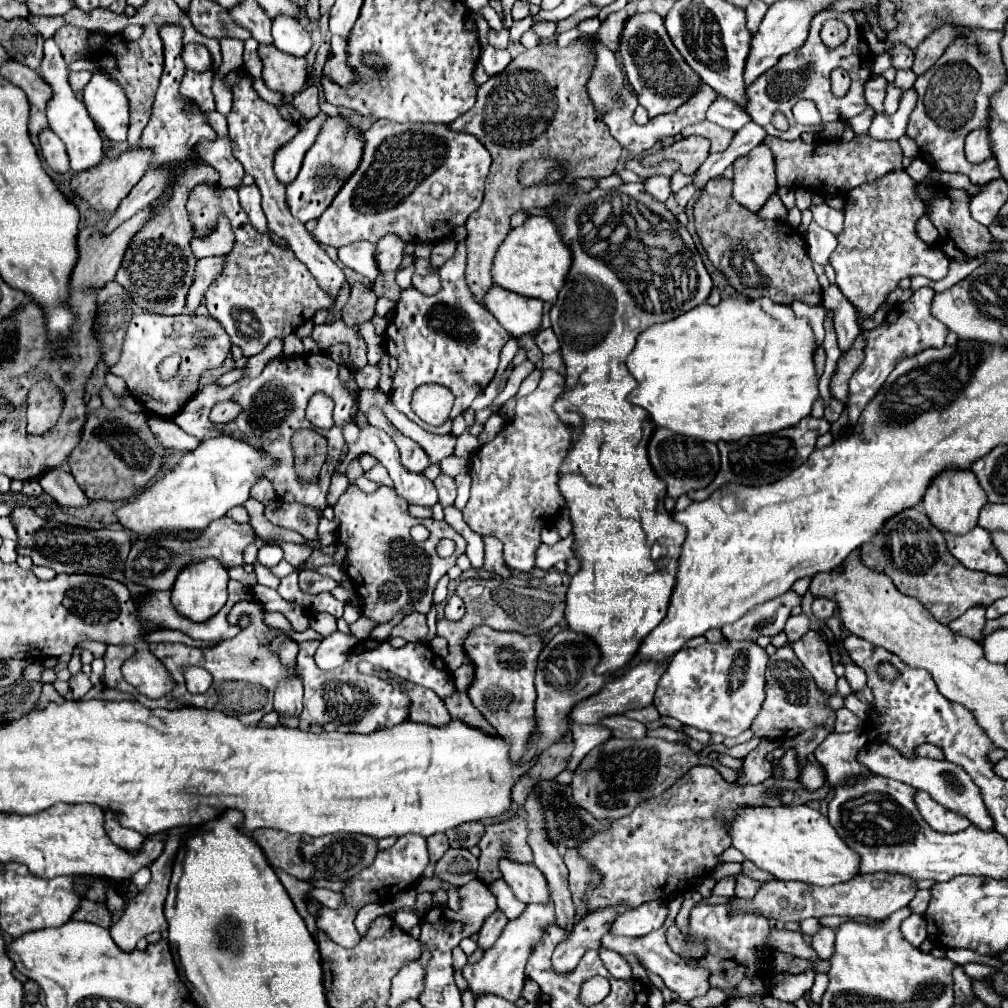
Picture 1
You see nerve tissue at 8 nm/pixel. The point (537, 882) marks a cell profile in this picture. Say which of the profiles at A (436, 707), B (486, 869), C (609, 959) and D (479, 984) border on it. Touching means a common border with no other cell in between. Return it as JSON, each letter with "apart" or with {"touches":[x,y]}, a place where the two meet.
{"A":"apart","B":{"touches":[510,860]},"C":"apart","D":{"touches":[538,903]}}

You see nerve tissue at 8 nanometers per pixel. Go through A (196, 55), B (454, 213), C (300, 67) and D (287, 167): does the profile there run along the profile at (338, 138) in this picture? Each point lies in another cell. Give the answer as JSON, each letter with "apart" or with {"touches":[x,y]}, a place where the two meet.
{"A":"apart","B":{"touches":[349,178]},"C":"apart","D":{"touches":[307,150]}}

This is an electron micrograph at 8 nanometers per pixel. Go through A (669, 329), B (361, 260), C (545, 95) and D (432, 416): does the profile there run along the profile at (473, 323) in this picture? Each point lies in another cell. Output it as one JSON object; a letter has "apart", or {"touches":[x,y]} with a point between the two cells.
{"A":"apart","B":"apart","C":{"touches":[465,277]},"D":{"touches":[433,383]}}

